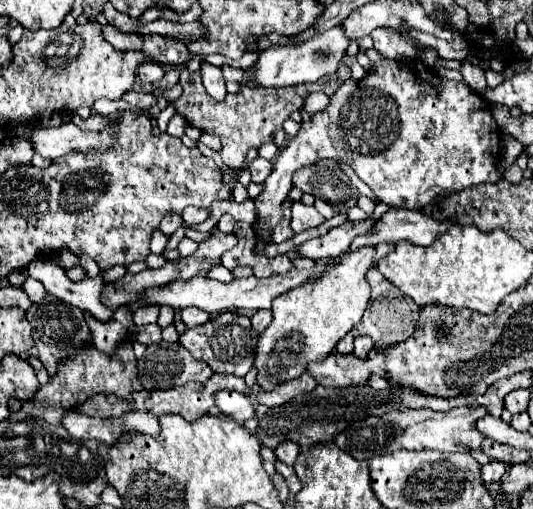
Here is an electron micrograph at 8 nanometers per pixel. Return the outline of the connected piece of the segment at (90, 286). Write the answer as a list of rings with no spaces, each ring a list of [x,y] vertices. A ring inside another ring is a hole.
[[[44,257],[30,261],[26,271],[30,277],[38,279],[54,297],[84,311],[90,311],[100,321],[108,321],[108,307],[100,301],[100,289],[104,289],[102,275],[84,281],[70,281],[66,277],[66,271],[58,263]]]

